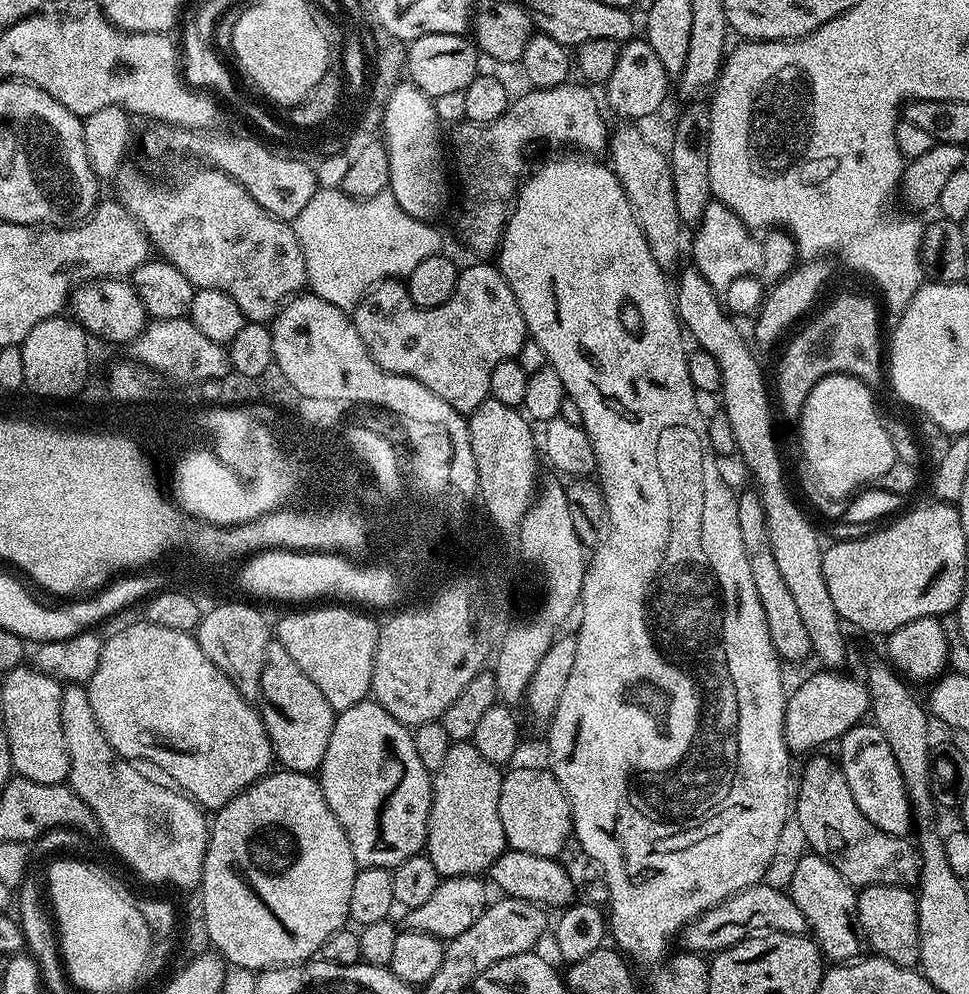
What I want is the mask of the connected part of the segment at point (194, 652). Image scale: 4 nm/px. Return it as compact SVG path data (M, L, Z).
M139 623L104 640L102 658L98 658L98 668L86 685L94 718L119 756L133 762L145 760L161 768L169 776L167 779L201 808L218 810L243 788L268 775L274 764L272 739L268 737L259 711L244 700L234 682L202 654L202 646L198 646L193 633Z

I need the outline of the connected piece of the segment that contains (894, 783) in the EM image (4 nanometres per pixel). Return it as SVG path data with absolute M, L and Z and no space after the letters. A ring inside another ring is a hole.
M861 722L840 737L838 747L838 766L850 786L850 794L854 794L854 802L858 802L858 810L862 810L862 814L866 814L874 826L895 836L907 837L908 831L914 828L914 817L902 780L902 770L898 768L894 750L890 750L890 742L882 738L875 724Z

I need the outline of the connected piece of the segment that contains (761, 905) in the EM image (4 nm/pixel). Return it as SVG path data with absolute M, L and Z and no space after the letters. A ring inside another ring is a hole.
M761 882L742 890L738 894L734 894L730 898L726 898L722 902L718 902L710 910L706 910L702 915L691 920L684 931L680 933L678 940L679 943L685 944L683 947L687 951L697 954L715 954L724 948L733 948L736 943L748 936L763 934L767 931L785 932L786 934L798 936L808 932L808 923L806 918L802 918L802 910L798 910L798 906L794 906L791 896L783 887L771 888L768 882Z

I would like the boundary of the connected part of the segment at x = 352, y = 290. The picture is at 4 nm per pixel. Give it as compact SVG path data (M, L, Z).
M317 187L310 202L306 202L302 209L302 214L298 214L290 223L306 262L307 287L311 295L330 302L330 306L345 310L355 310L360 305L360 299L381 280L406 278L414 266L418 266L418 262L441 251L440 236L431 228L433 225L406 214L406 210L398 206L396 199L387 190L365 200L356 200L340 188Z

